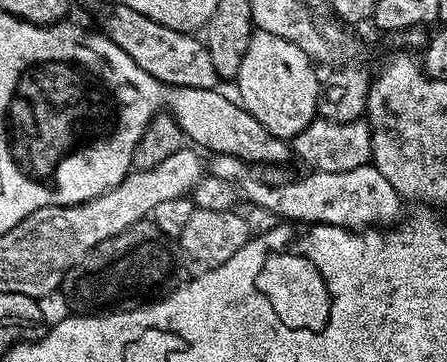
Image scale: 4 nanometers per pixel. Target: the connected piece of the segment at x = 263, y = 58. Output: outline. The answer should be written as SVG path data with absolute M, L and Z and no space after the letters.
M253 31L252 41L246 46L242 66L234 81L234 87L240 91L239 103L250 115L258 118L270 134L291 141L318 116L322 80L320 76L316 77L312 64L313 57L294 46L294 42L286 42L286 38L278 38L278 34Z

